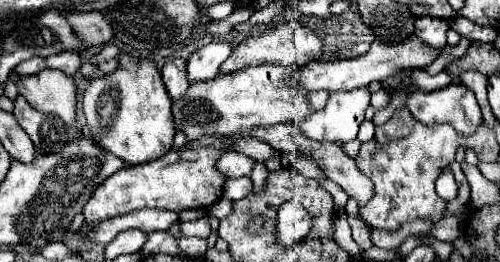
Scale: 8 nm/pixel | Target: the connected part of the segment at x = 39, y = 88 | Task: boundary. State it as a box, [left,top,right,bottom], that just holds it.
[18,70,76,124]

